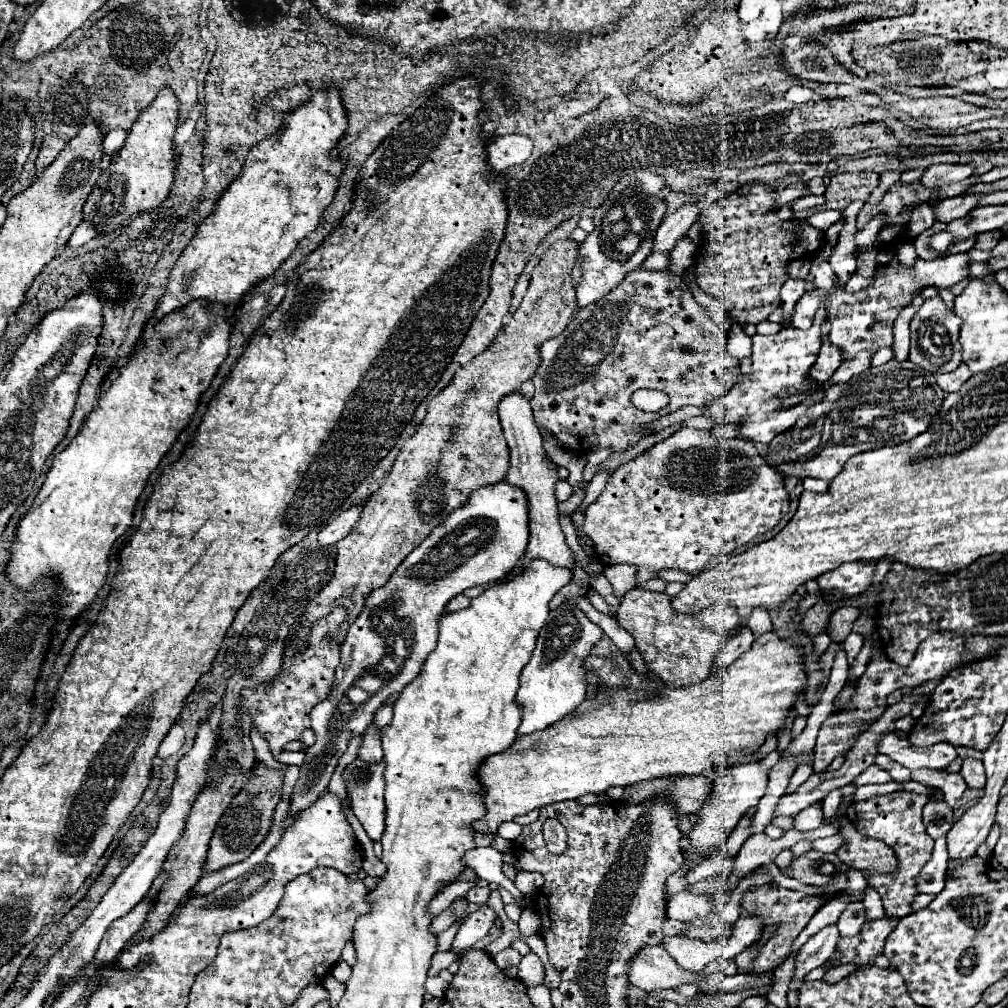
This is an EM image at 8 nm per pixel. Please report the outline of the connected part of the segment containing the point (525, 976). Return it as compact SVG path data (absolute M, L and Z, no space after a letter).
M528 952L518 964L518 980L524 986L534 986L544 980L544 966L534 952Z

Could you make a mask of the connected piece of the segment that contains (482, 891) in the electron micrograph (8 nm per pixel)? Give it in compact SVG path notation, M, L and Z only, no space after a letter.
M475 886L468 891L465 897L469 902L480 905L487 902L490 893L491 889L489 888L489 886L486 887Z

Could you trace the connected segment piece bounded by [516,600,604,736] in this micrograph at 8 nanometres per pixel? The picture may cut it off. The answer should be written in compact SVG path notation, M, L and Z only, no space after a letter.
M564 600L560 608L550 612L550 620L546 620L546 624L542 626L530 662L520 674L516 700L524 708L524 716L518 728L518 736L552 726L554 722L570 714L586 698L582 660L590 654L590 648L602 638L602 634L602 628L590 622L590 618L572 600Z

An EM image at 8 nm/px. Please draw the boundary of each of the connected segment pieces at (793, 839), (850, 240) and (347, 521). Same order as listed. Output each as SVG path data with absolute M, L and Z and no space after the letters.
M788 830L784 832L782 838L778 840L770 840L766 838L764 834L756 834L752 838L748 838L744 842L744 846L740 848L740 852L734 856L734 866L732 866L732 872L730 876L726 878L726 894L732 894L736 890L736 886L750 874L754 872L756 868L760 868L762 864L766 864L768 860L774 860L778 856L780 850L784 848L792 848L796 842L800 840L806 840L806 838L800 838L800 832L796 830Z
M854 202L850 204L846 210L844 210L844 216L846 216L846 224L840 232L840 238L838 238L838 244L834 248L834 254L830 256L830 266L832 270L836 272L838 280L844 284L850 274L856 270L856 260L852 258L852 252L856 250L856 242L854 242L854 234L856 234L856 216L858 212L862 210L862 204L860 202Z
M352 506L352 508L344 510L340 516L336 516L326 528L322 528L318 534L320 546L330 546L330 544L336 544L342 538L346 538L350 534L350 530L354 528L354 524L358 522L360 510L362 510L362 506Z

